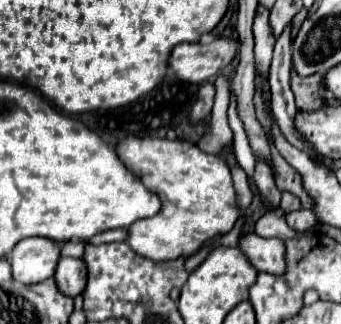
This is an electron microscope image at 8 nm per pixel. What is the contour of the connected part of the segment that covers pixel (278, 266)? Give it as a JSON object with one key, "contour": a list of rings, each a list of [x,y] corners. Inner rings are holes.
{"contour":[[[246,232],[238,240],[238,248],[258,272],[270,272],[270,274],[284,272],[284,242],[282,240],[276,240],[276,238],[266,240],[252,232]]]}

